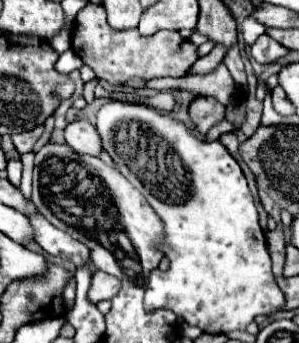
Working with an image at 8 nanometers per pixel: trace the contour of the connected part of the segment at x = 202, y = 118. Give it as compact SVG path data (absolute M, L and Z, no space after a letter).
M198 97L190 105L190 119L194 121L200 133L208 133L208 129L214 123L222 121L224 115L226 115L226 107L212 97Z

